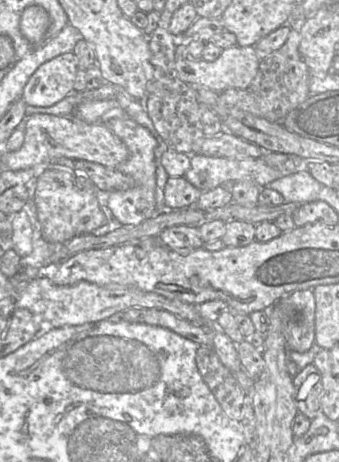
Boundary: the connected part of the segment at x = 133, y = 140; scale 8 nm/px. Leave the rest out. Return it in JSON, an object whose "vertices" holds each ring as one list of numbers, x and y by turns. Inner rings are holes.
{"vertices":[[130,117,112,118,103,123,113,134,115,134,126,145,128,158,120,163,116,169,124,174,130,175,135,180,135,186,123,191,108,192,107,206,114,218,121,225,138,225,157,213,155,200,156,188,156,162,154,151,157,140,144,126,138,124]]}

